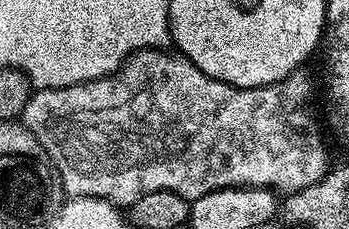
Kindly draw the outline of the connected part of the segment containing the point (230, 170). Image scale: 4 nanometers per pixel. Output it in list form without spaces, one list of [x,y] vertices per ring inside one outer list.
[[[139,49],[123,63],[119,71],[113,71],[103,79],[77,83],[71,87],[44,87],[35,90],[24,105],[20,122],[32,132],[36,141],[40,141],[40,145],[54,162],[54,169],[62,180],[63,192],[72,199],[96,197],[106,199],[109,203],[117,203],[119,207],[126,209],[130,204],[140,201],[140,197],[157,191],[171,191],[187,201],[199,199],[204,197],[204,193],[212,193],[225,187],[269,187],[275,193],[293,193],[308,189],[308,185],[316,185],[332,167],[330,151],[326,148],[326,139],[318,128],[318,115],[314,112],[314,87],[310,84],[309,77],[302,74],[306,73],[295,73],[284,77],[284,81],[276,81],[263,87],[233,87],[200,73],[200,69],[196,69],[196,65],[192,65],[192,61],[188,61],[181,53],[170,49]]]

